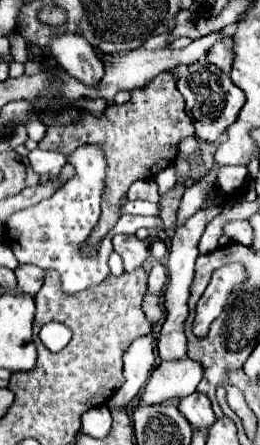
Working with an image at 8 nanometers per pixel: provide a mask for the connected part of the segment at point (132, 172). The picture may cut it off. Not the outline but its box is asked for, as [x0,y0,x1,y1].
[40,72,194,256]

